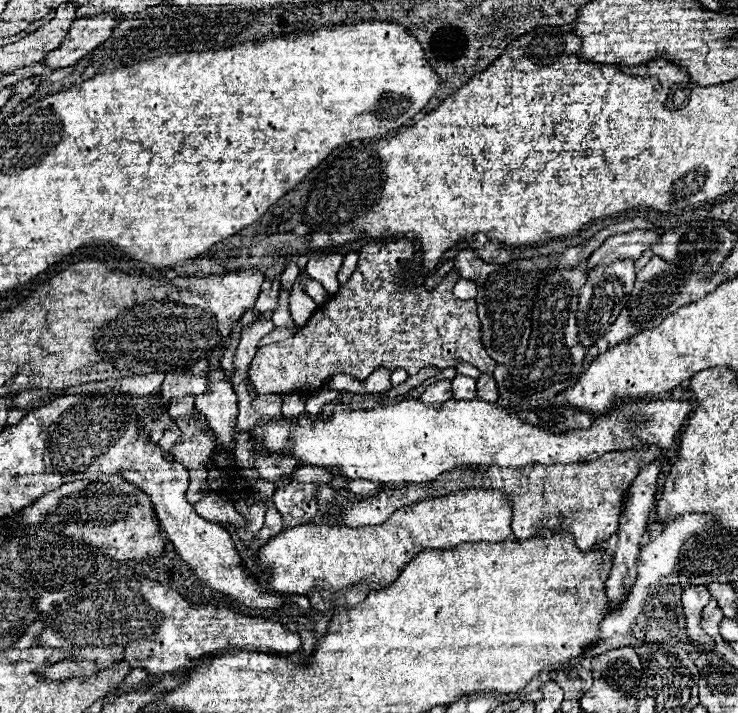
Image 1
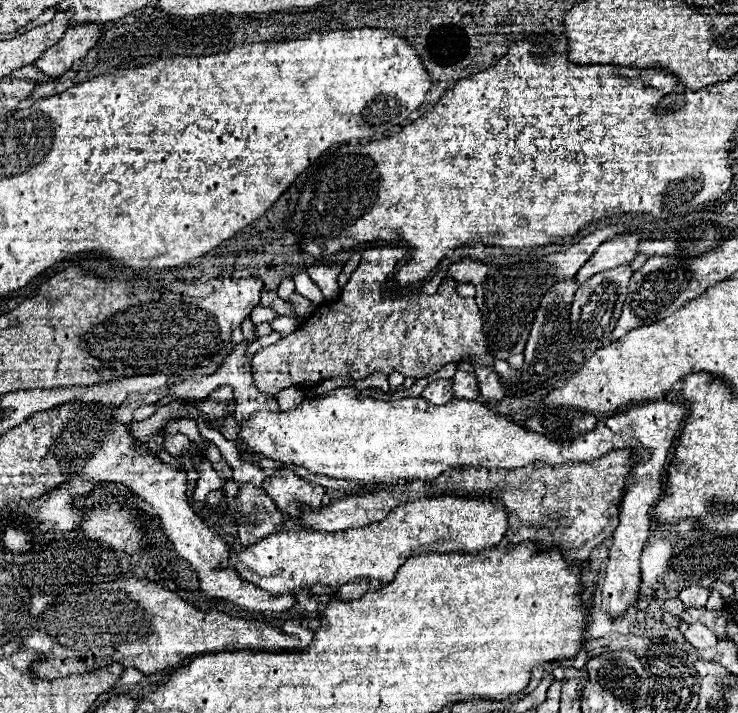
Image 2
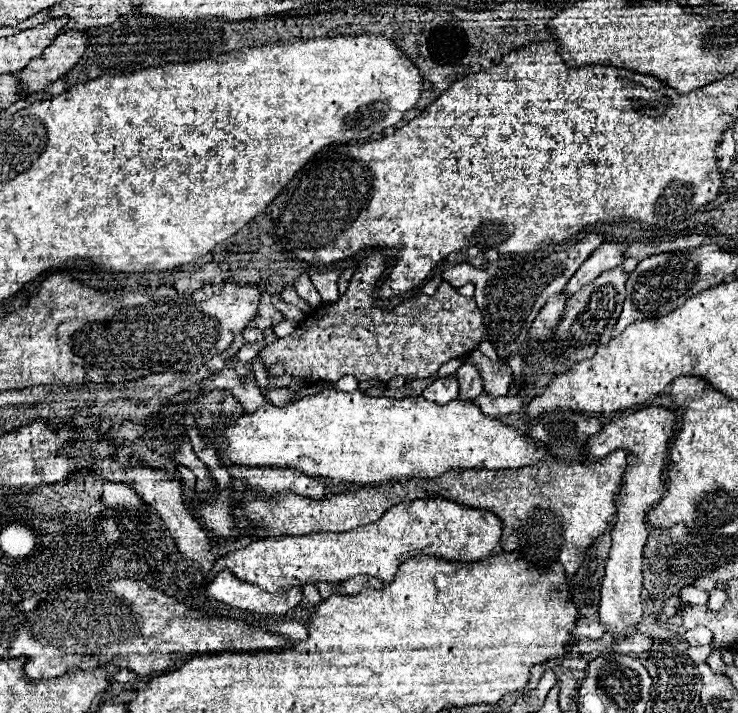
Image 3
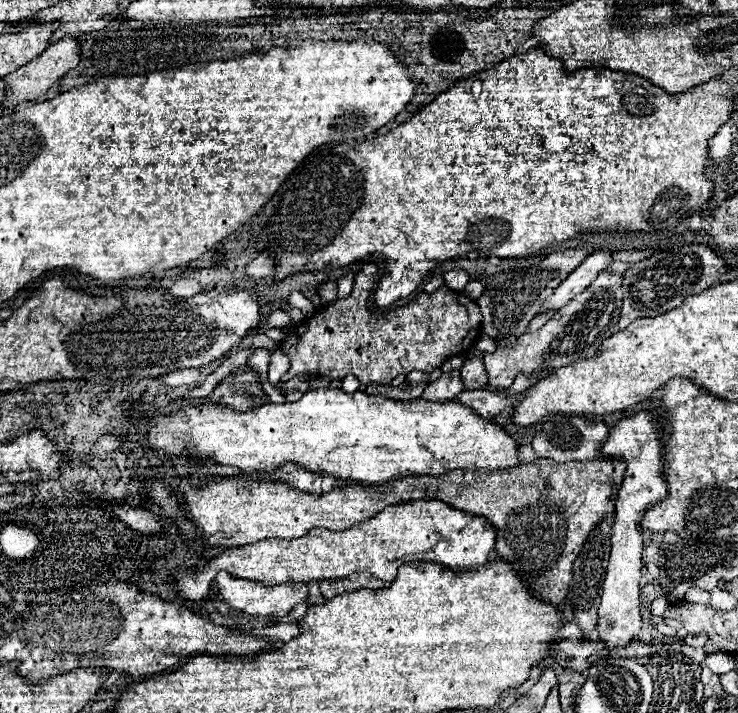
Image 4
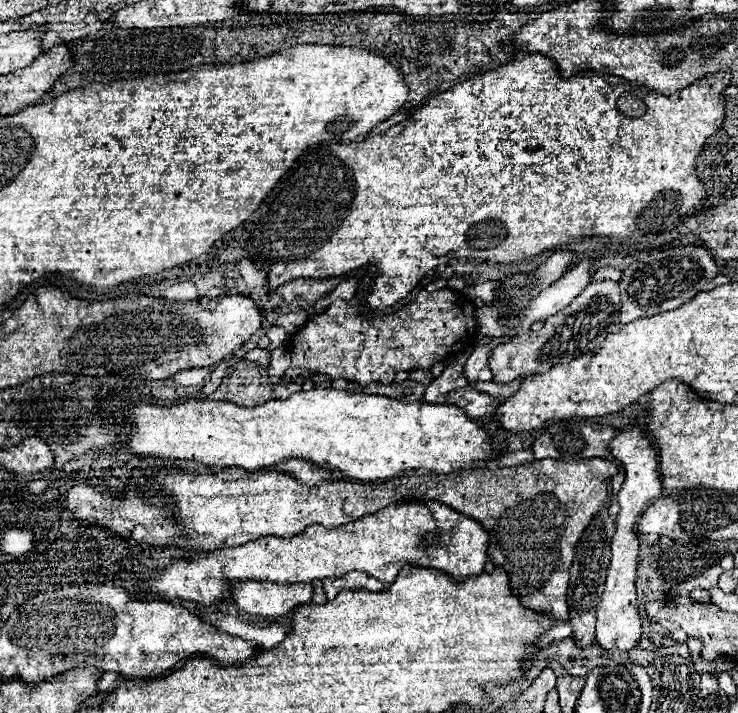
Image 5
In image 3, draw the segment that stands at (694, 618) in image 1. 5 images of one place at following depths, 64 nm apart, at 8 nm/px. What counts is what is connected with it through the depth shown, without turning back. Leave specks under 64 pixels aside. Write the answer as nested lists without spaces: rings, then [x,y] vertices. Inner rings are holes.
[[[686,586],[682,592],[680,592],[680,600],[682,604],[706,604],[708,602],[708,592],[706,590],[700,590],[700,588],[694,588],[694,586]],[[688,630],[684,638],[690,646],[704,646],[712,642],[712,632],[710,630]]]

